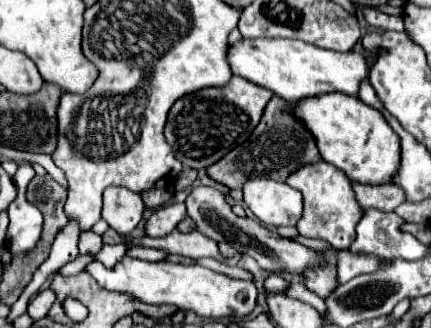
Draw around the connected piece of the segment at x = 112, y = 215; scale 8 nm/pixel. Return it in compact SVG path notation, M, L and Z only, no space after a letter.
M109 187L103 195L103 219L121 235L131 233L137 223L141 221L145 211L143 199L139 193L123 189L123 187Z

